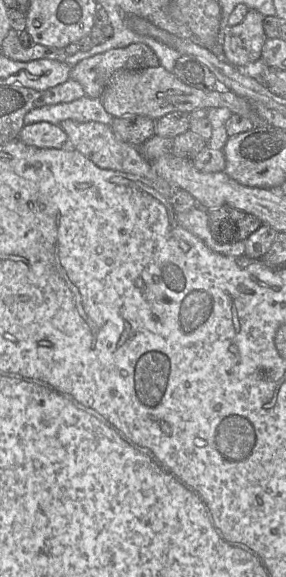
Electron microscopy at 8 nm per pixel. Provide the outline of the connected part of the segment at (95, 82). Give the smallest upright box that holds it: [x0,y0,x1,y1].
[69,43,159,99]

